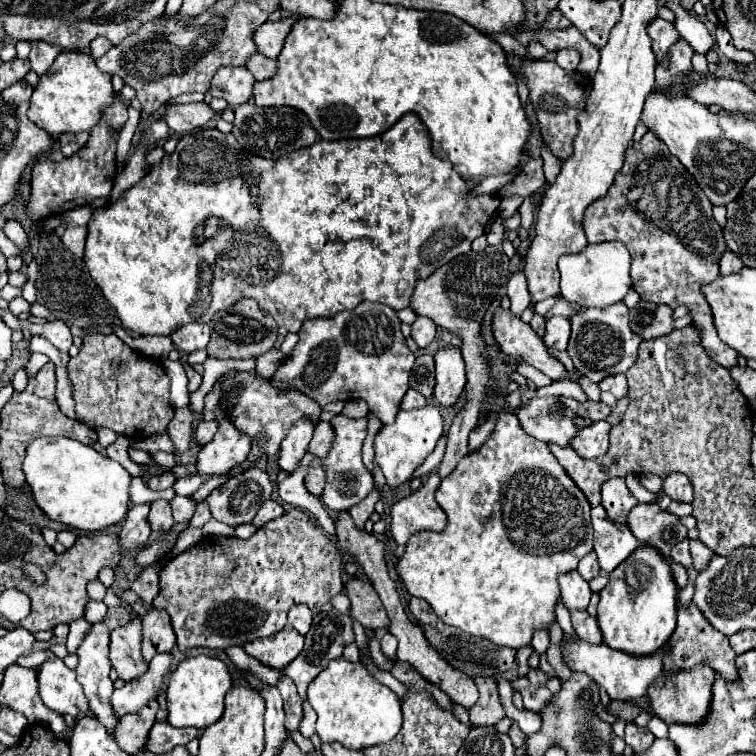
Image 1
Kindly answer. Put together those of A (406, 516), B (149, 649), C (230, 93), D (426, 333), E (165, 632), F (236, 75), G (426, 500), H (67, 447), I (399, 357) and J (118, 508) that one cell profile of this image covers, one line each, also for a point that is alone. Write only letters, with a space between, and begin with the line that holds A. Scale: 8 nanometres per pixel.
A G
B E
C F
D
H J
I

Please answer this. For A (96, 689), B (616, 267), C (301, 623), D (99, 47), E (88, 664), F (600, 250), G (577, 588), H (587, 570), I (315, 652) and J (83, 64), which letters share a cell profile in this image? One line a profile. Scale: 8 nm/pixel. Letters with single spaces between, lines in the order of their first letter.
A E
B F
C
D
G
H
I
J

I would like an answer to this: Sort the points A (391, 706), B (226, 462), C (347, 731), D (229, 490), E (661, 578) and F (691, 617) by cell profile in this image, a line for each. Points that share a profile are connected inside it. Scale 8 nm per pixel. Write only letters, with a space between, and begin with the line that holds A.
A C
B
D
E
F

